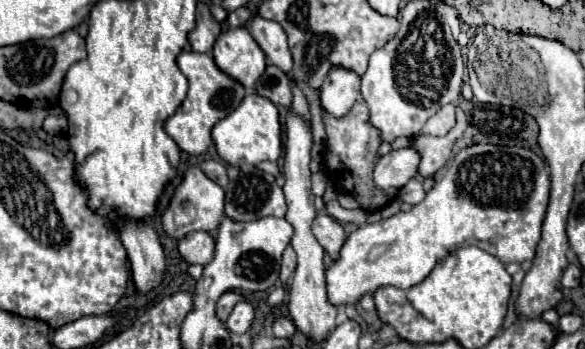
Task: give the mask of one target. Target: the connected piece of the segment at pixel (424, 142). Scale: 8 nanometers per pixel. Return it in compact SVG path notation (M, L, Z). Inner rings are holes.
M456 107L456 124L449 130L449 134L445 136L421 136L417 138L417 142L413 144L413 148L417 148L421 152L421 164L419 164L419 174L421 176L433 176L439 168L445 166L445 162L451 156L453 144L457 142L457 138L461 138L469 122L465 113Z

